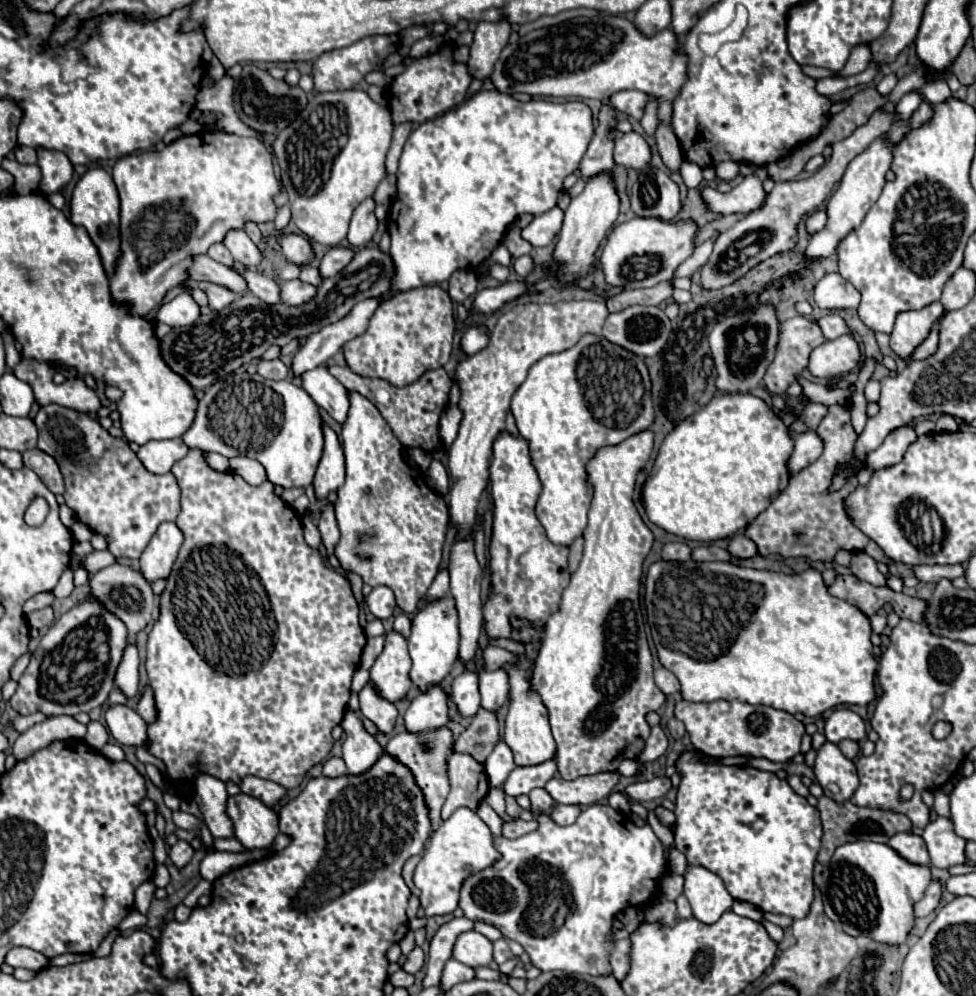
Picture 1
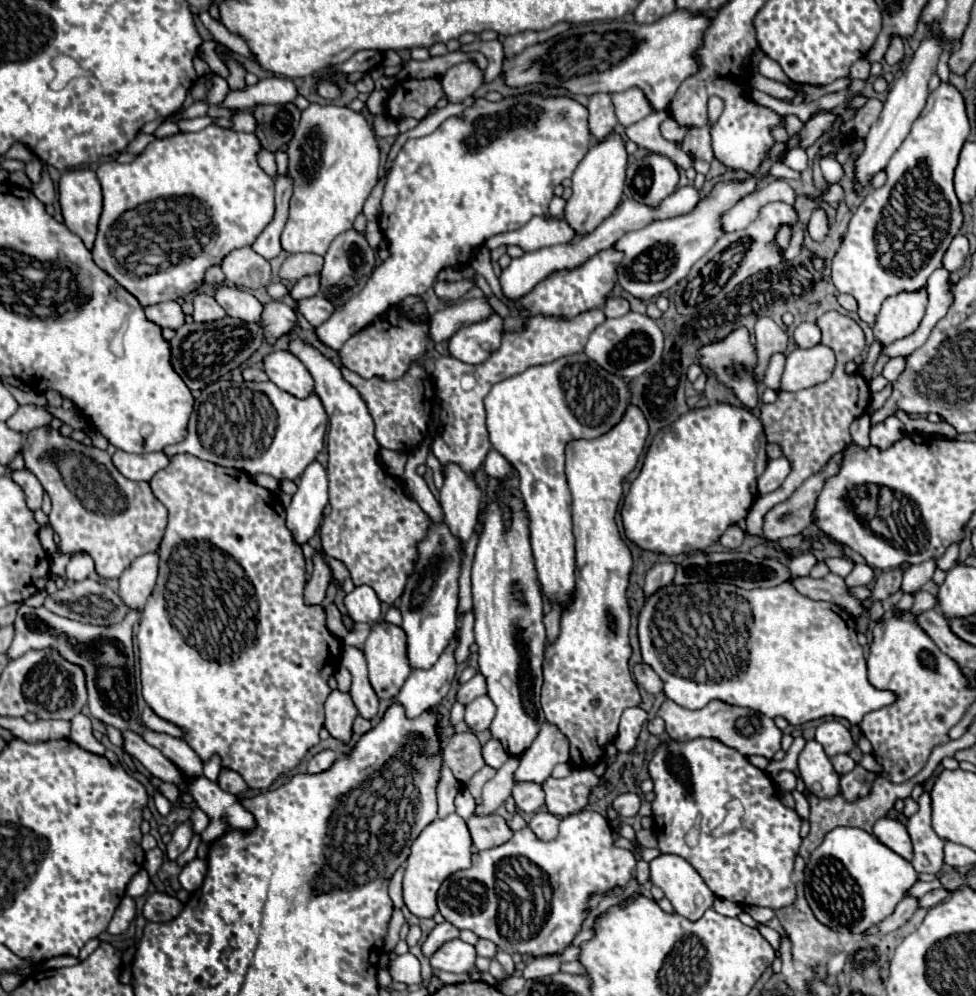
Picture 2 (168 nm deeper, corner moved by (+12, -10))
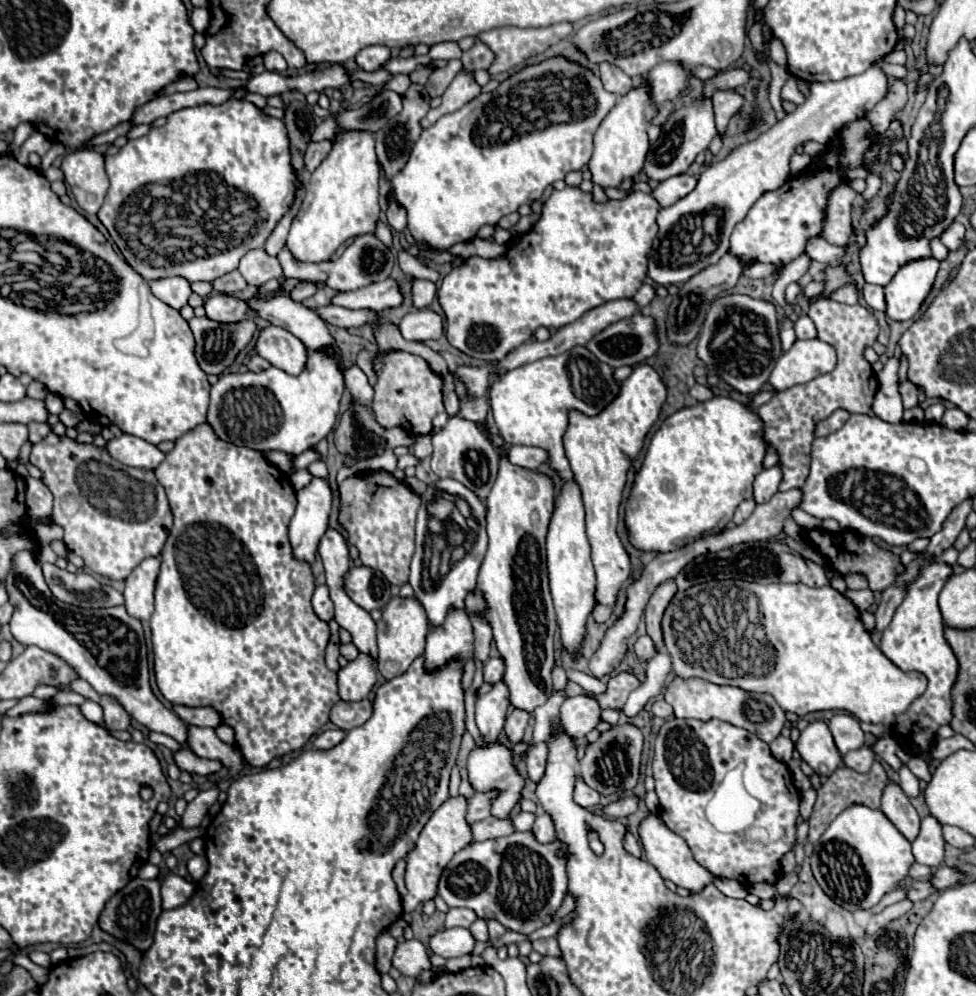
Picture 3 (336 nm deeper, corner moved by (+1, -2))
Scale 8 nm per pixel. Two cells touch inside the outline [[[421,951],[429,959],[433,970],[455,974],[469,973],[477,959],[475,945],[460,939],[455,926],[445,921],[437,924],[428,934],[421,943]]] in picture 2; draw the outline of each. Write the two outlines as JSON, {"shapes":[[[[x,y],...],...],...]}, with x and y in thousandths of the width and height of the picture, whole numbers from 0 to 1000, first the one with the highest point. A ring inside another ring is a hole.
{"shapes":[[[[454,925],[451,928],[448,928],[444,932],[443,936],[439,938],[439,941],[435,943],[434,947],[431,947],[431,955],[435,962],[441,963],[445,956],[448,956],[449,952],[465,944],[465,942],[470,941],[470,935],[461,928],[461,926]]],[[[465,942],[454,948],[440,963],[444,974],[453,974],[466,978],[481,977],[487,971],[489,956],[487,949]]]]}

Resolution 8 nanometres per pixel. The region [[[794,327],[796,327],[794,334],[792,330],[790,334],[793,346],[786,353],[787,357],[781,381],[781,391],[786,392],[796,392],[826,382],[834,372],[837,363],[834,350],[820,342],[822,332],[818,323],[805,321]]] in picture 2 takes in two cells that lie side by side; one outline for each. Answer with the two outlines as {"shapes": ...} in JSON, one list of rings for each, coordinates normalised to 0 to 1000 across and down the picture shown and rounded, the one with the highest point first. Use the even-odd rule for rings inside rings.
{"shapes":[[[[825,322],[816,325],[814,328],[816,328],[814,335],[811,331],[809,335],[813,347],[828,350],[841,344],[842,333],[838,328],[838,324]]],[[[841,344],[828,350],[811,347],[805,356],[800,383],[800,393],[805,394],[846,384],[858,364],[855,351]]]]}

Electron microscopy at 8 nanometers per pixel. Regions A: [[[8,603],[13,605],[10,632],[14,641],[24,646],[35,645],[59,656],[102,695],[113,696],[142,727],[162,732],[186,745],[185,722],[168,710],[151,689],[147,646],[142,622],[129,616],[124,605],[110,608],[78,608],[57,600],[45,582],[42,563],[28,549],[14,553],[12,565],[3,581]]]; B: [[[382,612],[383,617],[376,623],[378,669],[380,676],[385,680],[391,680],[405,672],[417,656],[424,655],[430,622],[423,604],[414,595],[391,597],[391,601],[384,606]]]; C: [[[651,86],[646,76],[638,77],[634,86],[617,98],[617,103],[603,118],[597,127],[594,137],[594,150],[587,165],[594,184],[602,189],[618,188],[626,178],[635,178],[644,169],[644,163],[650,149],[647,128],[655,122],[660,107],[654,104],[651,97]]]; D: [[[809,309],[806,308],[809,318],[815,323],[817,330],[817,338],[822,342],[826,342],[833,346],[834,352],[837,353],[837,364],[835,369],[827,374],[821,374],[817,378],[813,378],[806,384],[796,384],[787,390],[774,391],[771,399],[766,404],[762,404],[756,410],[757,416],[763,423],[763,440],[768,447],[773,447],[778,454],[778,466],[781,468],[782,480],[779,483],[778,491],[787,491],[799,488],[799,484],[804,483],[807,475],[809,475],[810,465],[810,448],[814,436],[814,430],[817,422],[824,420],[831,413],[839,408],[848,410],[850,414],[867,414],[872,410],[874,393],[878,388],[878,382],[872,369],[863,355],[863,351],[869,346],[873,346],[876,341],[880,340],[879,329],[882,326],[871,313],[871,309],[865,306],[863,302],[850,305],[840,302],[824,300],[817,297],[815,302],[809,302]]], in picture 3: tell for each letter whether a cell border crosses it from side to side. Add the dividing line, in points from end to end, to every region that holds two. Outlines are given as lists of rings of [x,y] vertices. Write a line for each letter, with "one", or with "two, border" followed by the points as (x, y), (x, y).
A: one
B: one
C: one
D: one

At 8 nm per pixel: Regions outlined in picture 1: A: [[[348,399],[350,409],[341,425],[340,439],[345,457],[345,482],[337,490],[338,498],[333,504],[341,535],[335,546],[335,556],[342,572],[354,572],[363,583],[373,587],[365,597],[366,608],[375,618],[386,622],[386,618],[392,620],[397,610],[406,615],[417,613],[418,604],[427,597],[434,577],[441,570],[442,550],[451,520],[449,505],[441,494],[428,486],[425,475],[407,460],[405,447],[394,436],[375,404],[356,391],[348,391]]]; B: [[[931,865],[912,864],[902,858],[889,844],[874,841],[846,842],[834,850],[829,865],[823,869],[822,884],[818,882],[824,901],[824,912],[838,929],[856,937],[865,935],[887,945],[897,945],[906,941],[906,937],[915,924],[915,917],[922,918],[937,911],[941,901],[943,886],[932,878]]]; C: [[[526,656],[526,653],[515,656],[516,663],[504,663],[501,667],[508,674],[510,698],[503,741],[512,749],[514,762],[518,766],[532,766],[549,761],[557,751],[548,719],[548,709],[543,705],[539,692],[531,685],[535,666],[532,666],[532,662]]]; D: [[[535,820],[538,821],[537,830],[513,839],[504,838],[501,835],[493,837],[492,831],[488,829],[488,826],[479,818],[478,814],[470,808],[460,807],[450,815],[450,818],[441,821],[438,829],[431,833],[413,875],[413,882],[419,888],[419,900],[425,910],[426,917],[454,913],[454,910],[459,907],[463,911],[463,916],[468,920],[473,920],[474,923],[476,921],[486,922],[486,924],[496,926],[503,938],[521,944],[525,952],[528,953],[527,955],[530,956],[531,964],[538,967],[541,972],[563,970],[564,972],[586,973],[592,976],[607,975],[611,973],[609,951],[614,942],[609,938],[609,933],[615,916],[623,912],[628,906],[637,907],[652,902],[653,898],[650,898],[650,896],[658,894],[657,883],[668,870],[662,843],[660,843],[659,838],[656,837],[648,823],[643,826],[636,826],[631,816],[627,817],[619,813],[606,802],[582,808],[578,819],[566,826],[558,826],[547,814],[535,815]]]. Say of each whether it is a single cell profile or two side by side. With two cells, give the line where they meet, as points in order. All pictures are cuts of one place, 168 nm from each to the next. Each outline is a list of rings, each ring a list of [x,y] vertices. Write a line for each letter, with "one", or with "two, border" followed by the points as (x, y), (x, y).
A: two, border (373, 587), (375, 585), (386, 585), (391, 590), (398, 609)
B: two, border (933, 879), (925, 888), (922, 896), (913, 905), (912, 910), (915, 916)
C: one
D: two, border (494, 837), (493, 847), (499, 856), (484, 869), (474, 871), (461, 884), (458, 906)

